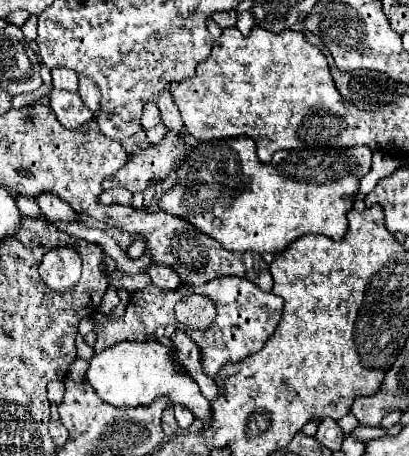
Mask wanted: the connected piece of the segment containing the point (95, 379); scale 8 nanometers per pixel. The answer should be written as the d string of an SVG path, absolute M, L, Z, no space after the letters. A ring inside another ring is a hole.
M121 341L117 345L111 345L109 349L103 349L101 353L95 353L89 361L89 369L85 373L85 379L91 383L95 393L115 405L115 407L135 407L135 405L149 405L155 397L169 395L173 403L181 403L189 407L197 421L207 429L211 425L213 409L211 403L201 395L197 383L189 377L177 371L177 359L159 341Z

